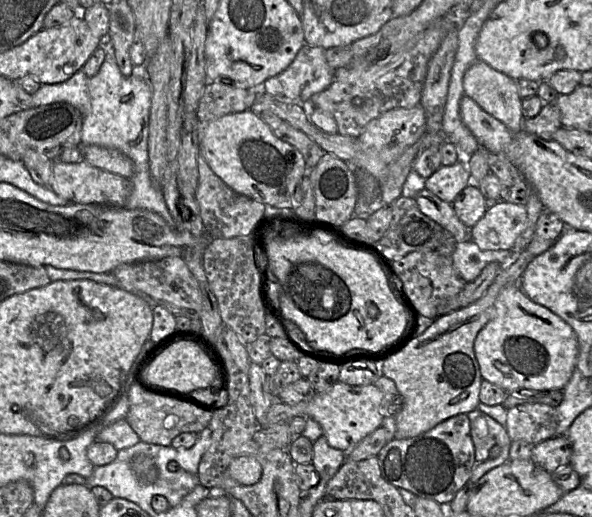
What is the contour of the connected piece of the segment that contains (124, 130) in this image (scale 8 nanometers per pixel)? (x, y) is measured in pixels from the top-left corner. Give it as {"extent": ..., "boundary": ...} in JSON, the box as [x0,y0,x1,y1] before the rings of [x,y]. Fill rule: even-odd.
{"extent":[32,45,175,228],"boundary":[[[106,45],[104,62],[96,75],[89,77],[81,69],[63,82],[42,84],[32,94],[32,107],[56,102],[68,103],[81,113],[81,146],[99,145],[113,148],[132,160],[134,174],[130,178],[131,195],[126,208],[146,209],[158,213],[171,228],[175,228],[162,188],[153,181],[149,171],[148,123],[151,87],[149,80],[143,75],[143,69],[129,76],[123,75],[117,66],[112,47]]]}

